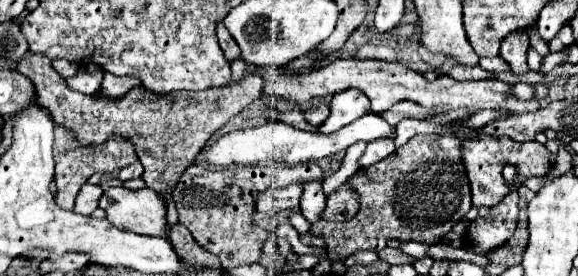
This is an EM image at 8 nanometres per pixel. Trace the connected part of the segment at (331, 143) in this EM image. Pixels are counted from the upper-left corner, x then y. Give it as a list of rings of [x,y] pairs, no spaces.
[[[369,113],[369,115],[363,115],[363,117],[359,117],[357,121],[353,121],[353,123],[349,123],[349,125],[345,125],[345,127],[341,127],[339,131],[335,131],[335,133],[329,133],[329,135],[323,135],[323,133],[317,133],[317,131],[301,131],[301,129],[295,129],[295,127],[291,127],[291,125],[287,125],[287,123],[283,123],[283,121],[269,121],[269,123],[265,123],[265,125],[261,125],[261,127],[253,127],[253,129],[243,129],[243,131],[231,131],[231,133],[227,133],[227,135],[223,135],[223,137],[219,137],[219,139],[215,139],[213,141],[213,145],[209,145],[209,147],[203,147],[203,151],[201,153],[197,153],[197,159],[193,161],[193,163],[197,163],[197,161],[203,161],[203,163],[209,163],[209,165],[219,165],[219,167],[231,167],[231,165],[257,165],[257,163],[271,163],[271,161],[279,161],[279,163],[289,163],[289,165],[297,165],[297,163],[309,163],[309,161],[319,161],[319,159],[323,159],[323,157],[329,157],[329,155],[333,155],[333,153],[337,153],[337,151],[343,151],[343,149],[347,149],[349,145],[353,145],[353,143],[357,143],[357,141],[373,141],[373,139],[379,139],[379,137],[389,137],[389,135],[395,135],[395,127],[391,127],[381,115],[377,115],[377,113]]]

